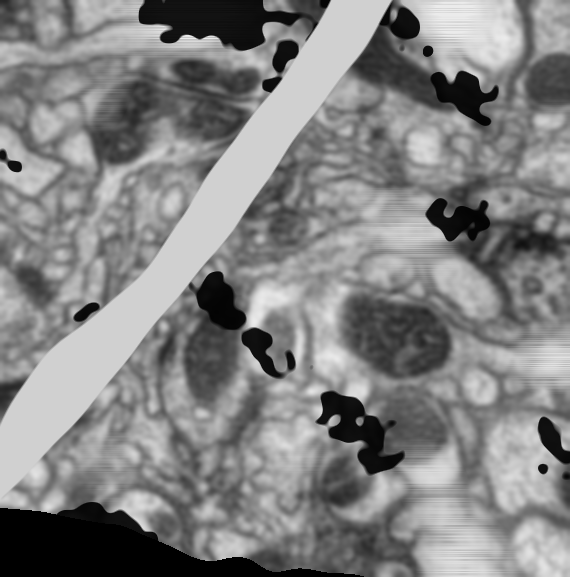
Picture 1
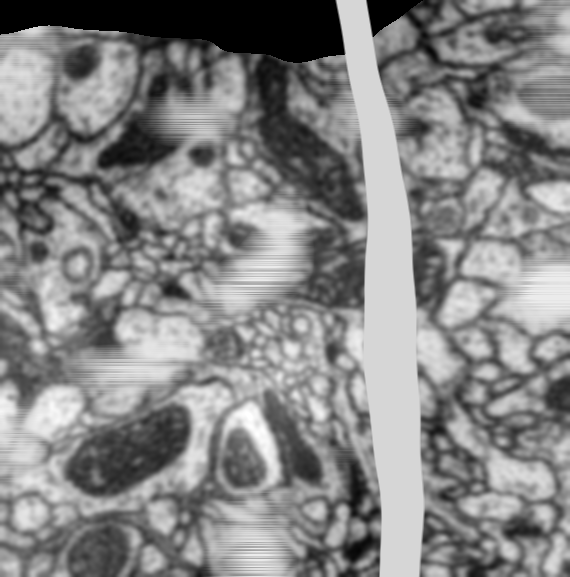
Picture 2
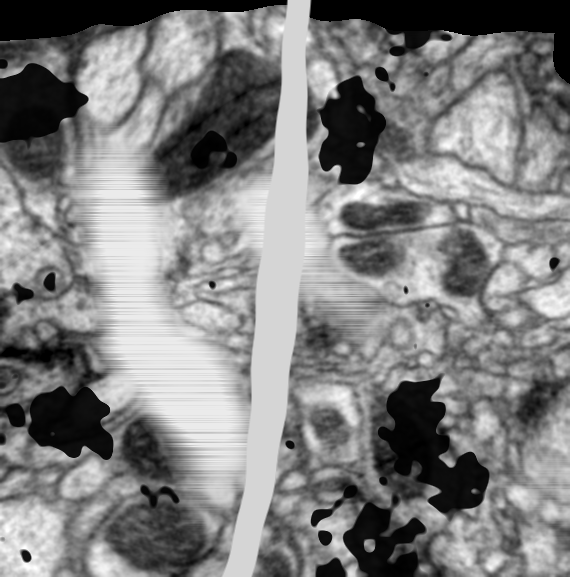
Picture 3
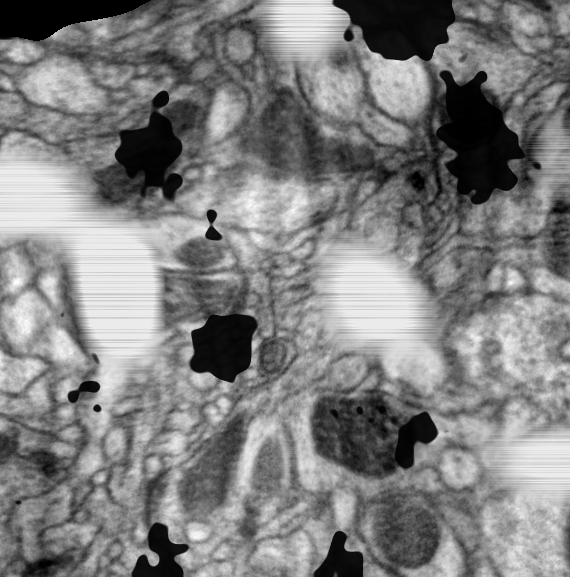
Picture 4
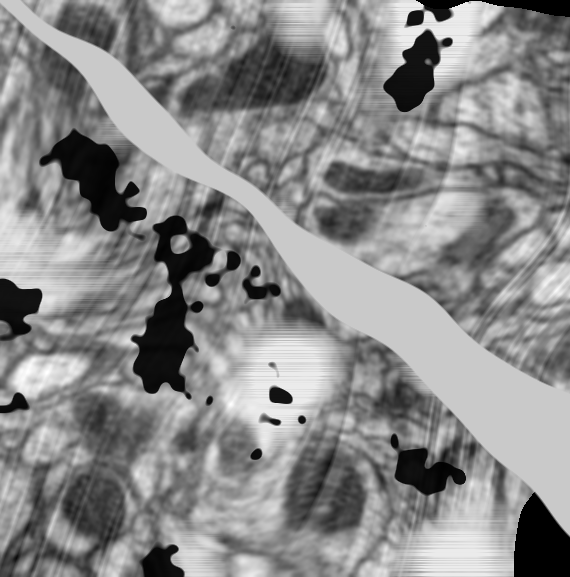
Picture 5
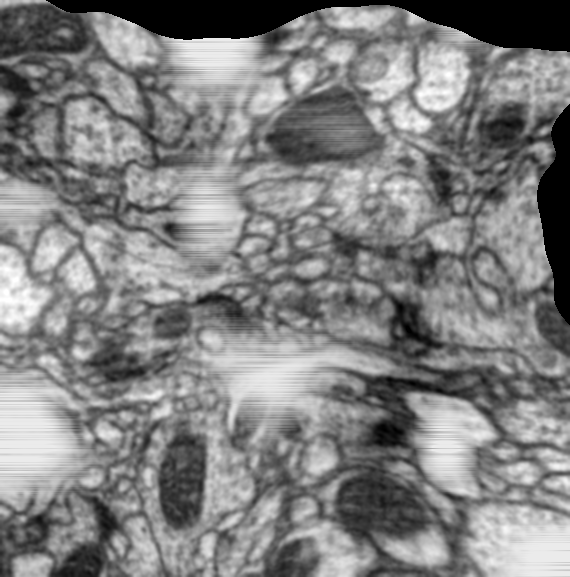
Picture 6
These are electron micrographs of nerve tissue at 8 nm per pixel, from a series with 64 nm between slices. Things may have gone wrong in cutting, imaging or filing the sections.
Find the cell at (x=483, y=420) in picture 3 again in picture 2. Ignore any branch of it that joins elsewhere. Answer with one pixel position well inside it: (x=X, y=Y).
(x=358, y=391)

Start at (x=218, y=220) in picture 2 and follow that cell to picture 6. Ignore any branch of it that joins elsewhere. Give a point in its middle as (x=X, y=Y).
(x=252, y=246)

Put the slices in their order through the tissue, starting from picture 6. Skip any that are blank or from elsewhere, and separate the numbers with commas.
6, 5, 3, 1, 4, 2

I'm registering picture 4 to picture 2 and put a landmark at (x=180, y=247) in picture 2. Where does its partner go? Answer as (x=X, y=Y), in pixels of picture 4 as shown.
(x=274, y=254)

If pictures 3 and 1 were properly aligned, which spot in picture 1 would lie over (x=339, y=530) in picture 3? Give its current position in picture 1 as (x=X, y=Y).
(x=277, y=451)

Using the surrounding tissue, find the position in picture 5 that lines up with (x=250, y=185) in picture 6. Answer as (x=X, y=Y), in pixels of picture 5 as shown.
(x=316, y=123)

